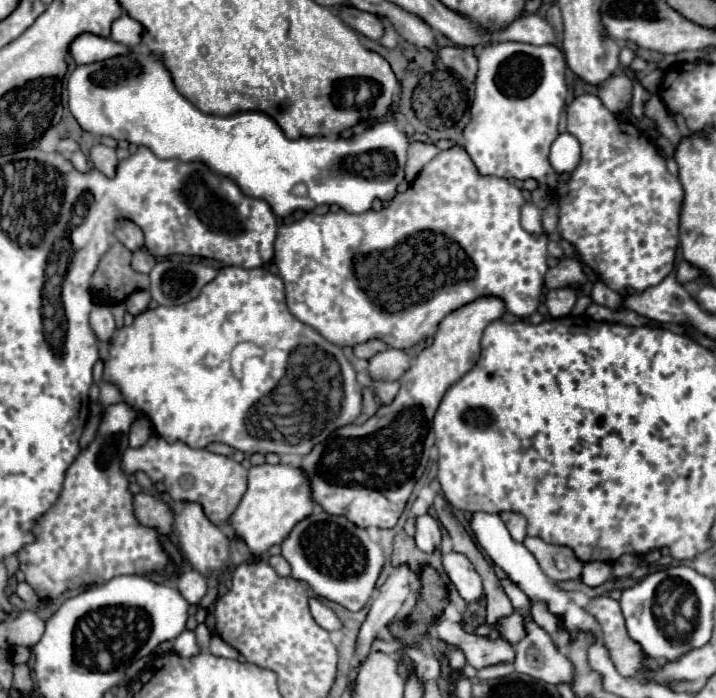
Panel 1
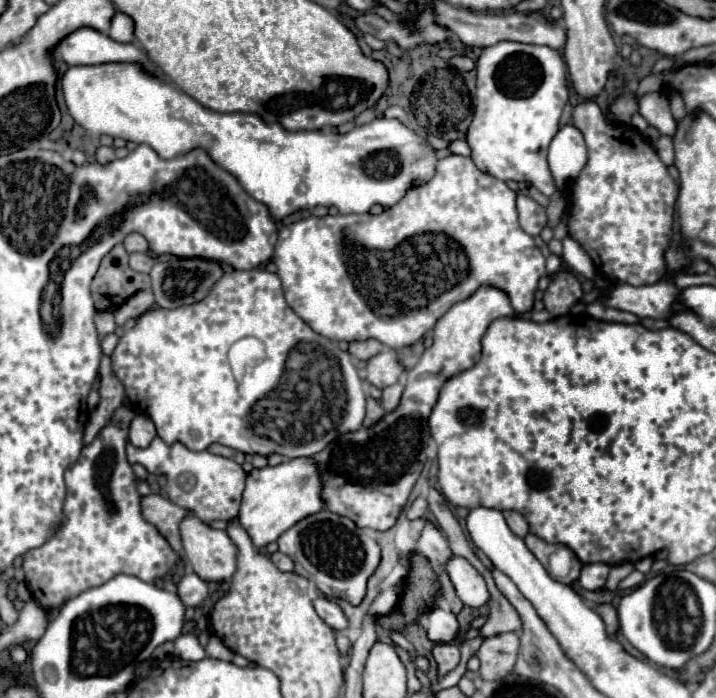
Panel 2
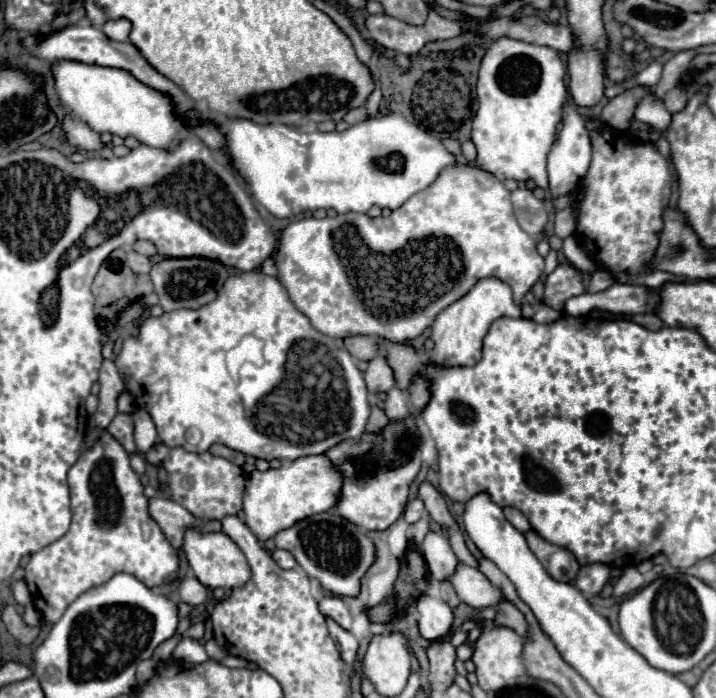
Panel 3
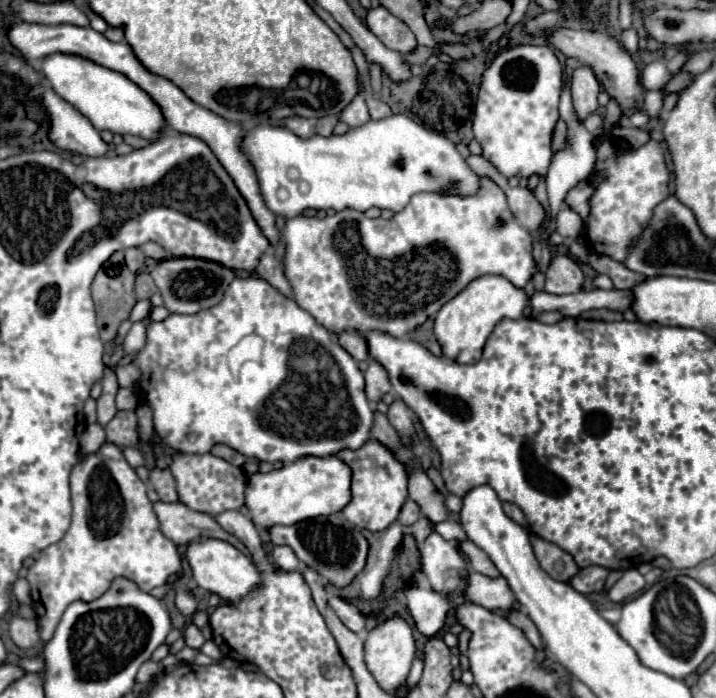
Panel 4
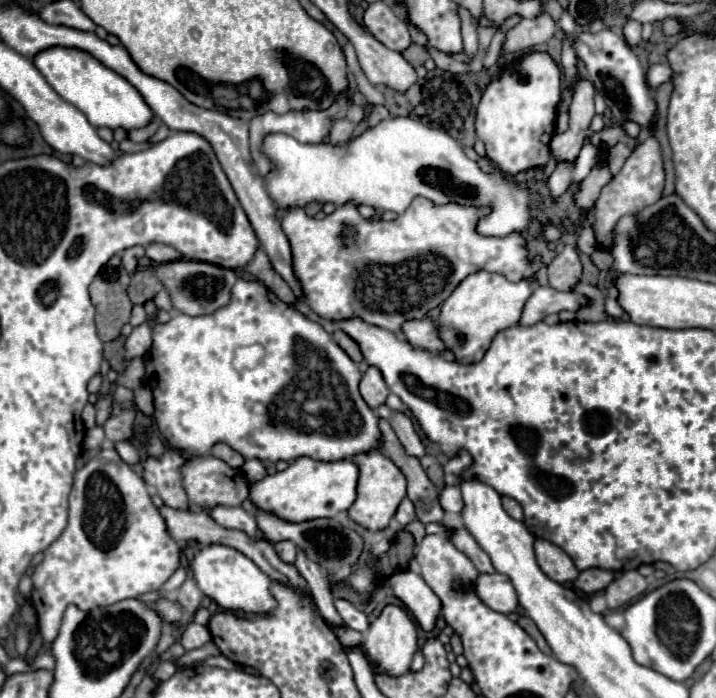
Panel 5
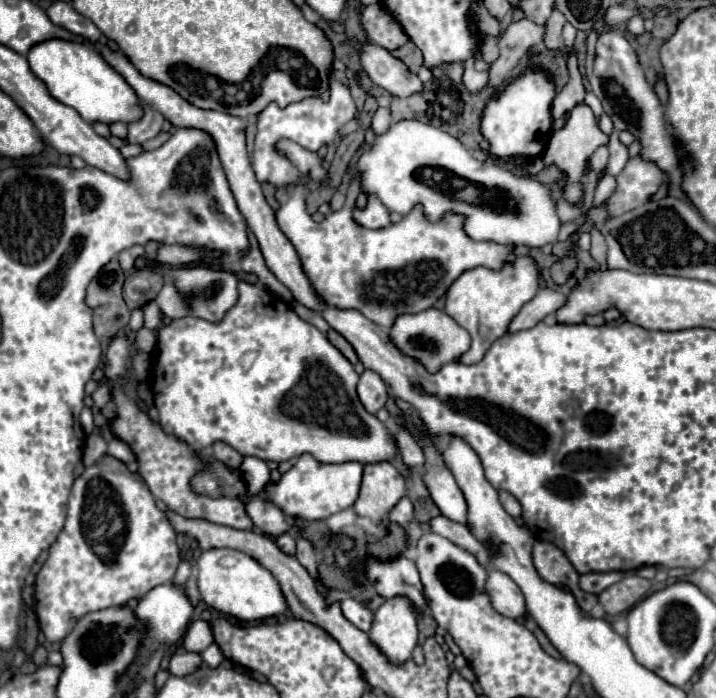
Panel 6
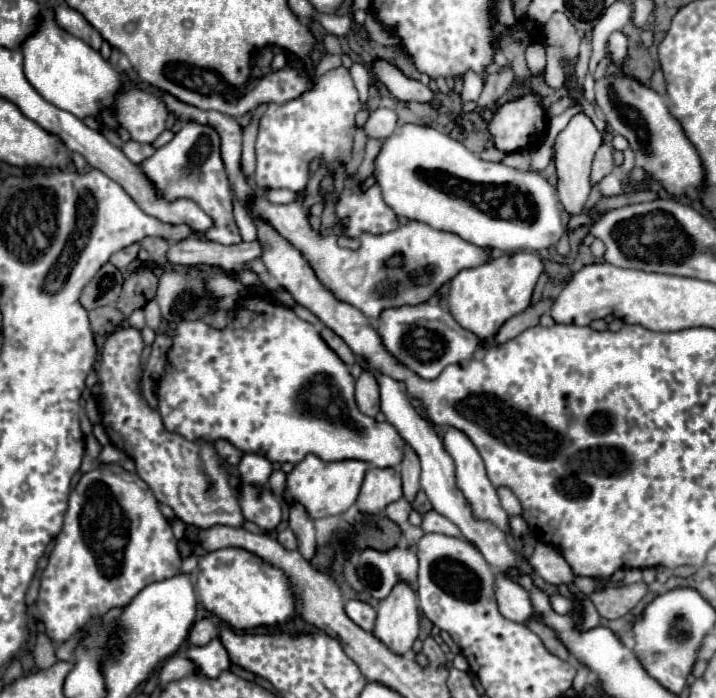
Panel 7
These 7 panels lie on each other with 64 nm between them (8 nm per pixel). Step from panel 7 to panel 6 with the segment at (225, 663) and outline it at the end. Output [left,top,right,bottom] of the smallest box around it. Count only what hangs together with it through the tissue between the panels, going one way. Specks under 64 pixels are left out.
[200,642,226,668]

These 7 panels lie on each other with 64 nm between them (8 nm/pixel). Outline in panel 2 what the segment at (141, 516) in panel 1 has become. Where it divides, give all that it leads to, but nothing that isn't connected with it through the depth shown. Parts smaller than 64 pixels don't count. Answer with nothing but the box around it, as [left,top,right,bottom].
[142,494,188,552]

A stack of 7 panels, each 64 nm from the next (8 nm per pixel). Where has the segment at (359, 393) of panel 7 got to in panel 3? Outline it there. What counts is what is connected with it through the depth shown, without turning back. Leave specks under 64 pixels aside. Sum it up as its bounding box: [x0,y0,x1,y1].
[364,354,394,394]

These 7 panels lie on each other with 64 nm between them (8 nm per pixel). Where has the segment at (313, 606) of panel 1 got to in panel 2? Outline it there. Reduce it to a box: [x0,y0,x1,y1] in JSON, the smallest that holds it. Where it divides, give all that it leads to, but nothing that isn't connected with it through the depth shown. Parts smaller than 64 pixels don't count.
[314,596,348,630]

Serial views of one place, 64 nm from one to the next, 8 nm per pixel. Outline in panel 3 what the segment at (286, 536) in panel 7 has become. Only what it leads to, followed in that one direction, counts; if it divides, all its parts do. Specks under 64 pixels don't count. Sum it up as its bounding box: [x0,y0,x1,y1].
[272,548,298,570]

